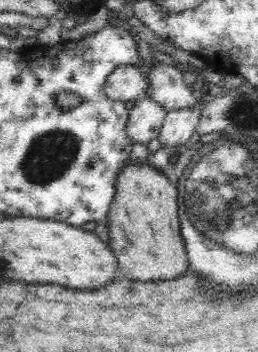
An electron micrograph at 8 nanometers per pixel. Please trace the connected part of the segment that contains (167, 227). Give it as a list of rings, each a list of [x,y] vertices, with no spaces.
[[[130,160],[127,166],[122,166],[115,180],[115,198],[105,218],[110,236],[108,245],[117,256],[121,277],[140,282],[154,281],[157,283],[165,279],[183,277],[189,272],[189,258],[183,244],[183,235],[181,235],[177,198],[177,186],[167,178],[162,170],[148,165],[147,162],[137,165]]]

